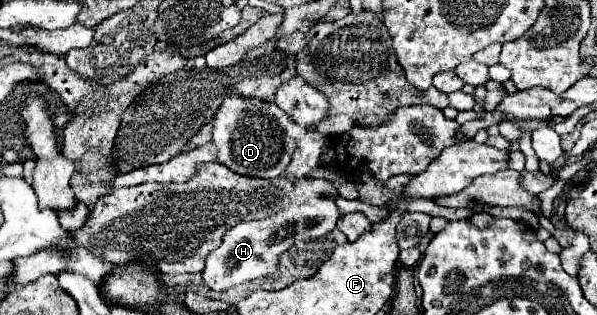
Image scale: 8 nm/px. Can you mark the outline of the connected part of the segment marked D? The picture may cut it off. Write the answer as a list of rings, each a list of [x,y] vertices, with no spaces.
[[[230,96],[222,102],[212,126],[212,140],[218,148],[216,162],[250,178],[278,178],[290,164],[290,158],[296,150],[296,140],[304,132],[274,102],[240,96]]]

